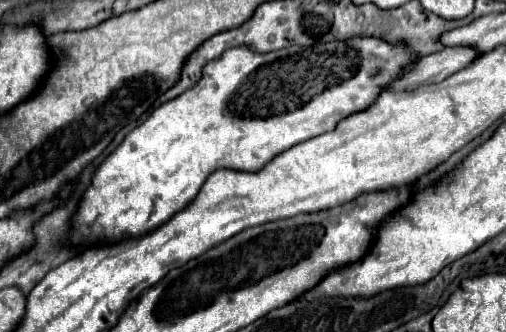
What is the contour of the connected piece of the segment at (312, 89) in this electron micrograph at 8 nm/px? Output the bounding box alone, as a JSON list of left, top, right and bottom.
[72,36,420,242]

